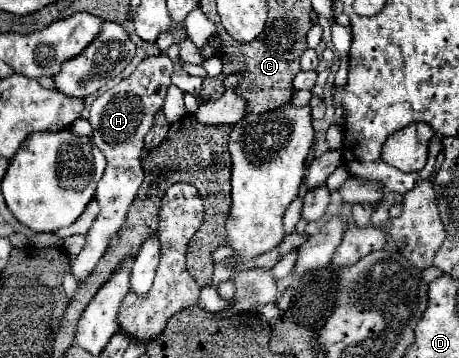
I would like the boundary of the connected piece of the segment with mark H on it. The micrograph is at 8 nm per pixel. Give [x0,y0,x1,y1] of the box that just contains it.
[72,54,174,284]

